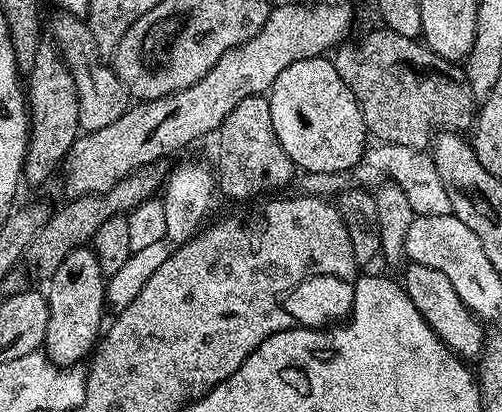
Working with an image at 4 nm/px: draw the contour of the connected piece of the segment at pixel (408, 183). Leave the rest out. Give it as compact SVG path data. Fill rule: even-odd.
M371 144L363 153L363 159L355 165L353 177L363 188L375 188L390 180L396 182L409 198L409 204L416 215L445 216L451 213L449 192L445 192L445 184L441 184L441 176L433 164L430 153L414 150L408 146L389 146L386 144Z

